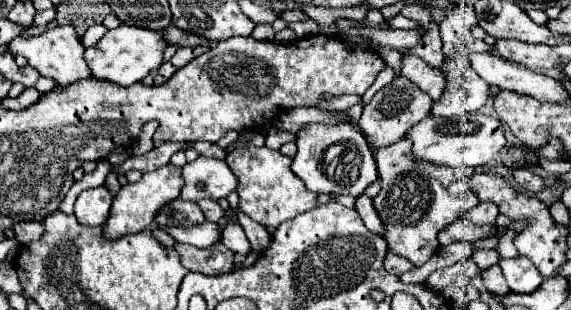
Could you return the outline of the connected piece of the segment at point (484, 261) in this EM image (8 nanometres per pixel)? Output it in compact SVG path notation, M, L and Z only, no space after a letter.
M495 249L481 251L477 250L473 253L472 258L476 262L480 270L482 268L481 272L486 270L491 265L497 264L498 259L501 260Z

